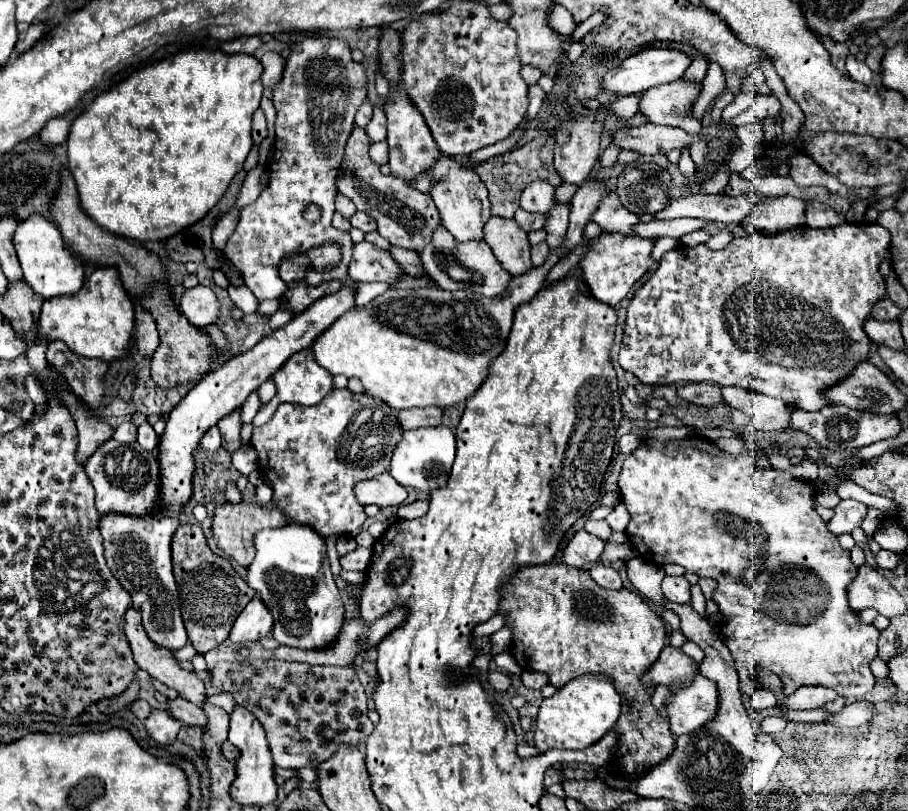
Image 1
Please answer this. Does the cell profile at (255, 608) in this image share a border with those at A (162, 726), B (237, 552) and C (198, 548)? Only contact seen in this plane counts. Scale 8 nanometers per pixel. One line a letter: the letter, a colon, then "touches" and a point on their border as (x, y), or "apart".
A: apart
B: apart
C: touches (238, 615)

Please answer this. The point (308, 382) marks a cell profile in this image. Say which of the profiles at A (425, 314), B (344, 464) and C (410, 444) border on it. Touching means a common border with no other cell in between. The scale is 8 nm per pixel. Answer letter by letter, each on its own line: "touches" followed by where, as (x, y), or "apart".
A: touches (319, 364)
B: touches (295, 403)
C: apart

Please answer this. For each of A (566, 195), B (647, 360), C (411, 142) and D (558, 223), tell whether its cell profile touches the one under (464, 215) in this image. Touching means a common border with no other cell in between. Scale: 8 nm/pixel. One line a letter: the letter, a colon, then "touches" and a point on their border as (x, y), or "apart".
A: apart
B: apart
C: touches (434, 163)
D: apart

